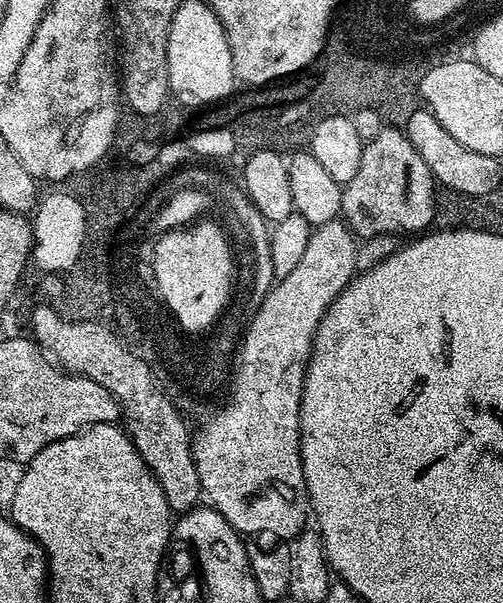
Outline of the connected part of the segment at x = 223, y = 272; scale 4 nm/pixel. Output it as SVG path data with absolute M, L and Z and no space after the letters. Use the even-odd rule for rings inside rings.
M199 219L191 224L184 225L180 229L169 229L168 232L161 234L154 242L154 267L156 283L159 285L159 291L172 301L172 309L178 313L178 318L182 320L182 325L187 325L189 329L209 329L215 324L213 322L222 313L222 308L226 305L226 300L232 297L232 292L226 286L226 277L230 277L230 257L226 253L226 244L223 242L221 224L214 221L206 221L207 219Z

